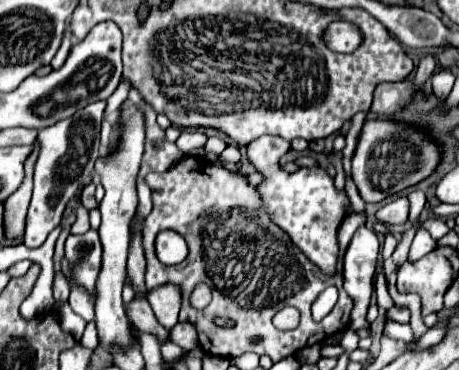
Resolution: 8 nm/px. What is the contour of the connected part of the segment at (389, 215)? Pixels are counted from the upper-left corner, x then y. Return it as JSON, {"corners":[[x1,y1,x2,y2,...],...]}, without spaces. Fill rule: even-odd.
{"corners":[[402,195,402,197,398,197,396,201,384,205,384,207,376,213,376,217,378,217,378,221,384,223,384,225,402,225,402,223,408,221,408,209,410,209,408,197]]}

